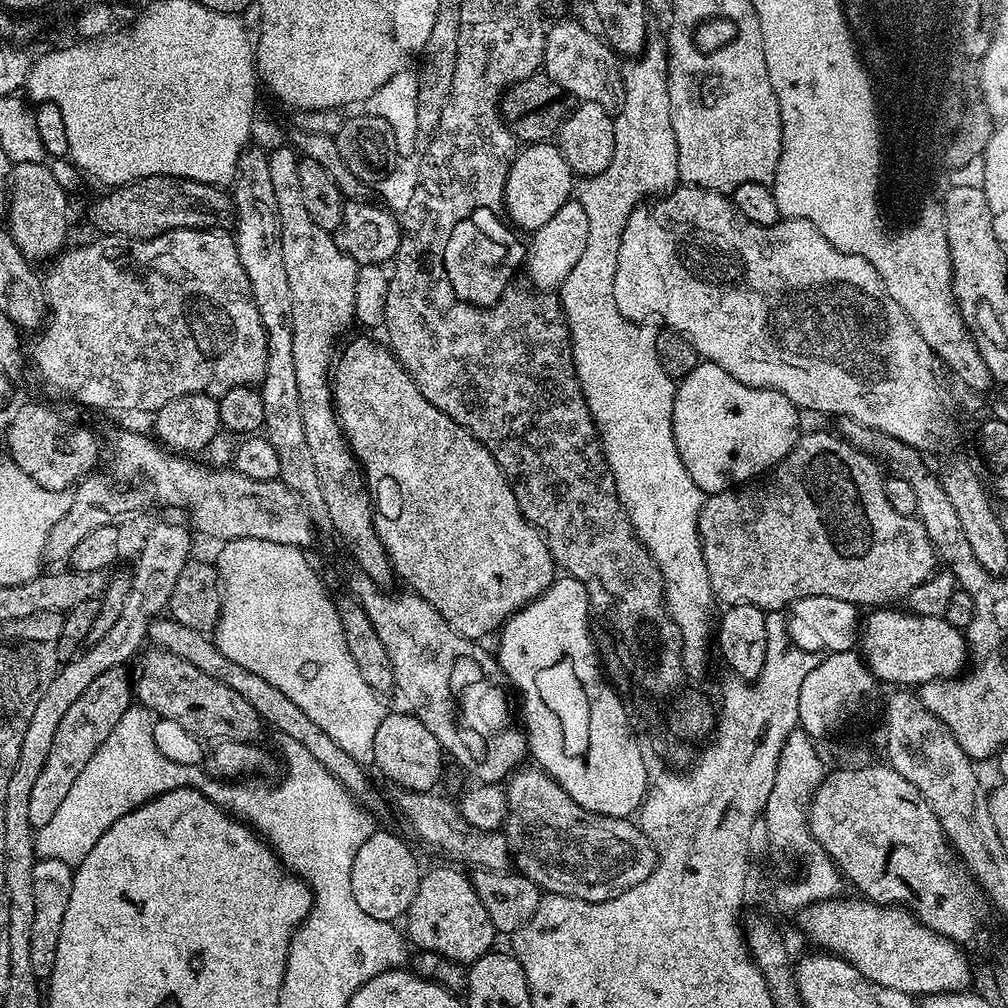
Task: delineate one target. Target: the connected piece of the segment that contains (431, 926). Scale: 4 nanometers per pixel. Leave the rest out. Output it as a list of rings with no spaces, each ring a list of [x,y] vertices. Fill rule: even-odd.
[[[448,867],[452,868],[432,868],[429,872],[427,869],[421,875],[418,894],[414,894],[414,902],[406,913],[406,936],[411,943],[412,940],[416,943],[417,949],[437,952],[468,966],[473,960],[493,951],[495,944],[492,943],[498,939],[498,933],[490,922],[490,914],[486,914],[486,906],[482,906],[482,898],[478,898],[471,879],[467,875],[463,876],[459,867]]]

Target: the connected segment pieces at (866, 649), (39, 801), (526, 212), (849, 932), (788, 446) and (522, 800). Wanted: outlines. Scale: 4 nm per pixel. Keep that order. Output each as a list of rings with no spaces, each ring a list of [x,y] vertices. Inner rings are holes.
[[[880,606],[869,611],[872,613],[865,620],[863,617],[858,632],[858,648],[864,663],[881,685],[919,686],[931,680],[950,680],[965,671],[970,653],[961,629],[950,626],[942,616],[914,616],[898,609]]]
[[[123,667],[106,670],[106,674],[98,674],[86,690],[82,690],[82,698],[62,714],[62,722],[58,722],[58,730],[54,740],[50,742],[46,764],[38,778],[34,778],[34,790],[30,793],[30,822],[33,829],[40,829],[58,814],[58,806],[66,802],[66,794],[70,794],[70,786],[74,786],[74,778],[82,774],[82,770],[90,762],[90,758],[106,742],[110,730],[118,726],[118,718],[126,714],[126,710],[134,704],[134,684],[124,673]]]
[[[555,143],[530,144],[517,151],[506,178],[504,210],[517,229],[533,234],[544,226],[574,196],[574,174]]]
[[[863,898],[844,899],[819,900],[816,904],[807,904],[805,908],[799,909],[800,928],[820,947],[817,949],[854,965],[866,979],[873,980],[875,984],[890,990],[902,990],[913,998],[933,996],[939,992],[959,992],[969,987],[968,956],[964,953],[967,951],[955,940],[930,930],[903,906],[875,904]]]
[[[700,362],[676,384],[672,429],[682,466],[686,466],[686,474],[694,478],[694,482],[704,493],[715,494],[747,485],[763,477],[784,460],[802,435],[800,416],[801,413],[792,405],[790,398],[786,398],[781,392],[769,388],[751,388],[722,370],[722,366]]]
[[[536,766],[524,767],[517,767],[507,777],[508,817],[502,825],[515,871],[519,875],[530,878],[545,893],[573,896],[576,901],[585,904],[618,898],[618,894],[650,878],[656,868],[658,853],[652,846],[652,839],[640,829],[639,823],[623,816],[594,814],[578,806],[578,802],[574,802],[574,798],[570,798],[570,794],[566,794],[566,790],[562,790],[562,786],[558,786],[558,782],[547,772]]]

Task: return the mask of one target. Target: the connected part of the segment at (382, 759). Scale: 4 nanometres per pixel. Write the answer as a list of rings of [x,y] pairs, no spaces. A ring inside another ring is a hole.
[[[389,711],[384,717],[378,734],[374,734],[374,764],[380,767],[401,789],[410,792],[430,792],[437,787],[444,772],[446,753],[438,738],[426,730],[426,726],[411,711]]]

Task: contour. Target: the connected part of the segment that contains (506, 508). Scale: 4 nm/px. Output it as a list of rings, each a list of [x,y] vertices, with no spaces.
[[[360,336],[357,340],[350,341],[345,348],[343,345],[339,349],[338,359],[334,364],[334,375],[330,380],[333,388],[332,402],[337,419],[340,421],[340,428],[343,429],[349,447],[364,470],[364,479],[367,480],[372,493],[374,505],[372,524],[376,527],[378,538],[382,542],[384,552],[388,555],[388,561],[392,563],[393,573],[399,579],[401,576],[409,584],[405,585],[415,595],[430,602],[430,606],[434,606],[434,610],[438,610],[438,614],[442,614],[444,621],[460,636],[477,642],[483,641],[485,639],[483,636],[490,635],[492,631],[493,635],[503,628],[504,623],[513,614],[520,608],[525,608],[531,600],[539,598],[550,587],[558,575],[556,563],[552,561],[552,555],[543,535],[520,513],[520,507],[514,498],[514,490],[498,466],[498,462],[490,454],[490,450],[486,450],[486,446],[482,446],[478,438],[474,438],[462,426],[458,426],[458,422],[454,422],[445,412],[438,410],[438,406],[426,402],[426,398],[412,381],[411,374],[401,366],[400,361],[392,355],[391,351],[383,343],[381,344],[375,344],[374,341]]]

